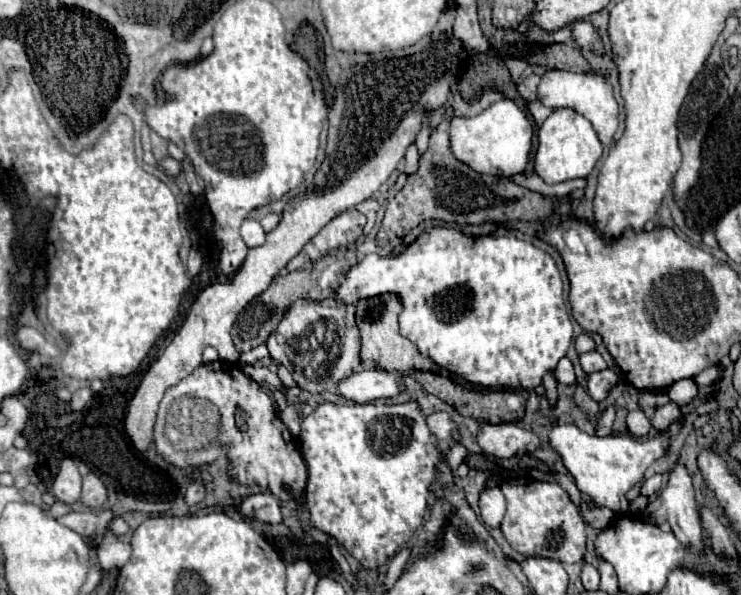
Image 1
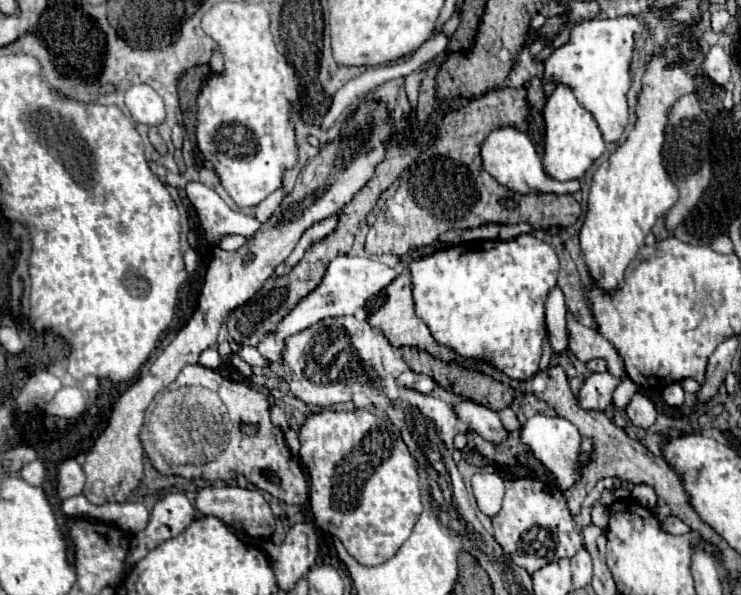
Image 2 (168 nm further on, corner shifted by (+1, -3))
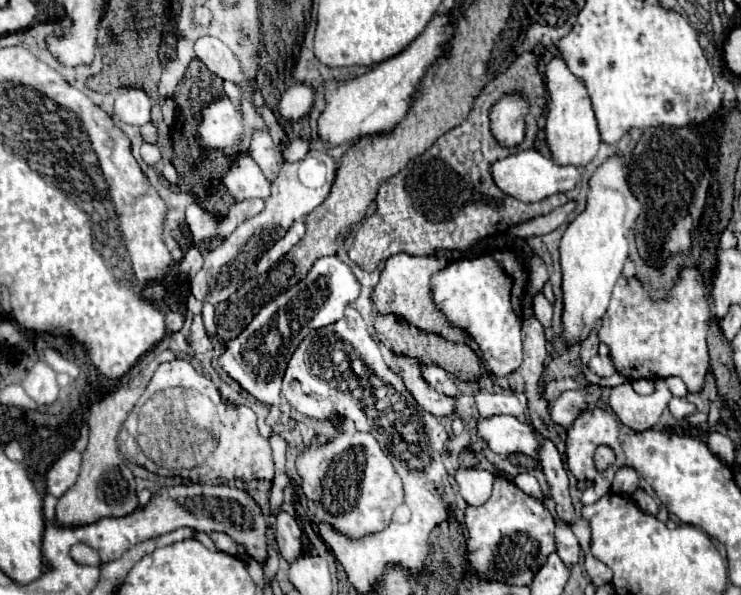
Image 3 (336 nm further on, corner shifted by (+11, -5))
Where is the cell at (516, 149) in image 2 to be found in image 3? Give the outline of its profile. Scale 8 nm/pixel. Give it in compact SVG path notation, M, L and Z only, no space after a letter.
M522 151L516 155L510 155L502 161L496 161L492 165L492 175L496 185L512 195L518 201L542 201L554 193L566 193L570 189L574 189L580 183L580 169L574 165L558 165L554 163L550 157L540 155L538 151Z

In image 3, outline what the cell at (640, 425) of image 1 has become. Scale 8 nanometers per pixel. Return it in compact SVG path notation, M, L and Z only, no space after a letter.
M662 379L656 381L656 391L652 395L638 395L630 383L618 385L610 393L610 407L616 417L634 431L644 431L654 427L666 409L672 393Z

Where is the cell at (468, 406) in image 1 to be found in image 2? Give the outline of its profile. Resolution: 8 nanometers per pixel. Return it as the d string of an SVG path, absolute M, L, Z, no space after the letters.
M400 349L400 355L402 359L406 361L406 365L414 371L414 373L422 373L422 375L428 375L430 379L434 379L442 389L448 389L448 391L454 391L458 397L462 399L470 399L474 403L480 403L484 407L490 407L494 411L502 411L506 407L510 407L514 403L514 397L516 397L516 391L510 387L510 385L504 385L500 381L494 381L492 377L488 375L482 375L478 371L472 371L472 369L462 369L458 365L448 365L444 361L438 361L434 357L430 357L428 353L422 353L418 349Z

